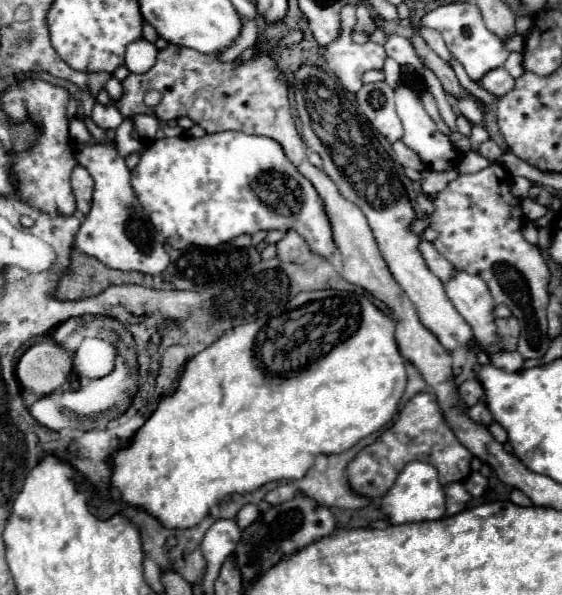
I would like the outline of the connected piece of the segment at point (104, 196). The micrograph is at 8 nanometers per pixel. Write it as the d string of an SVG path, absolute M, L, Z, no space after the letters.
M89 142L81 144L75 156L95 180L93 206L77 232L75 248L97 258L109 268L135 270L151 276L161 274L169 266L169 254L163 244L157 242L157 232L131 188L131 172L125 166L125 160L117 154L115 146Z

